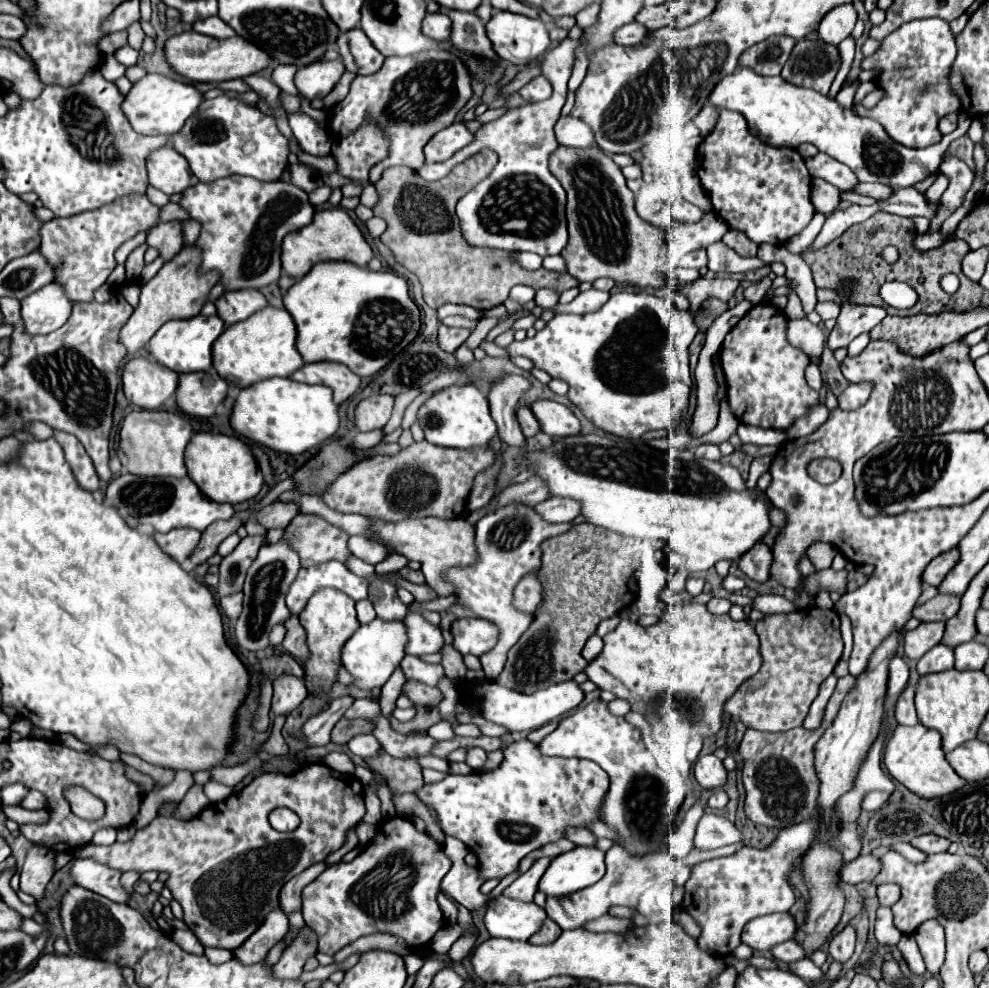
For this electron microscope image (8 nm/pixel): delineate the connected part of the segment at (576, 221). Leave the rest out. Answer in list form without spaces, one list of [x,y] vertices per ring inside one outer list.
[[[558,145],[550,157],[550,171],[562,181],[568,195],[568,245],[562,249],[566,271],[578,281],[610,277],[616,283],[634,287],[662,287],[666,275],[676,269],[676,259],[668,251],[666,233],[642,221],[634,209],[634,193],[626,187],[622,169],[598,147],[578,149]]]

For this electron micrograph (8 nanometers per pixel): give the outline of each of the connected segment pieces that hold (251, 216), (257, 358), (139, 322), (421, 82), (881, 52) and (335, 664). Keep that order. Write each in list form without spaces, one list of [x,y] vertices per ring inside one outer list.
[[[226,177],[224,181],[210,181],[210,183],[198,183],[184,191],[184,197],[180,201],[184,209],[192,215],[192,219],[198,219],[202,223],[202,233],[196,241],[198,247],[202,247],[202,271],[216,269],[220,271],[220,283],[226,285],[228,291],[232,289],[262,289],[274,281],[280,279],[282,267],[280,267],[280,245],[284,235],[290,231],[298,231],[304,225],[308,225],[314,217],[314,207],[308,201],[308,193],[298,189],[296,185],[274,181],[274,183],[262,183],[252,177]]]
[[[266,305],[260,313],[248,317],[248,321],[240,321],[240,325],[230,325],[224,329],[220,341],[214,345],[214,369],[224,381],[228,381],[230,387],[238,389],[270,377],[290,377],[304,365],[294,343],[296,327],[290,313],[286,309]]]
[[[186,245],[176,257],[172,257],[172,261],[166,261],[164,267],[148,283],[142,285],[140,303],[120,331],[120,341],[126,345],[130,355],[142,349],[166,321],[190,319],[200,313],[212,287],[216,285],[216,277],[200,277],[196,269],[200,269],[200,249],[196,249],[194,245]]]
[[[424,51],[412,57],[386,57],[380,71],[352,81],[350,93],[332,109],[328,129],[336,137],[354,133],[366,115],[376,117],[376,123],[390,137],[390,157],[370,169],[370,181],[376,183],[384,169],[406,165],[420,169],[424,165],[424,145],[438,131],[454,123],[458,111],[472,97],[472,75],[460,57],[448,51]]]
[[[942,19],[912,21],[890,33],[882,41],[882,47],[862,63],[862,69],[878,71],[876,81],[886,95],[870,109],[856,103],[854,111],[880,121],[888,135],[900,145],[920,149],[938,143],[942,139],[938,131],[940,117],[960,111],[960,99],[956,99],[948,81],[952,61],[956,59],[956,43],[952,39],[948,23]]]
[[[318,589],[308,599],[308,603],[302,609],[302,613],[298,615],[298,619],[306,631],[306,647],[310,653],[308,659],[302,661],[306,687],[308,687],[310,695],[314,691],[320,691],[326,695],[332,691],[334,683],[338,681],[338,669],[342,667],[340,649],[344,647],[344,641],[348,641],[348,637],[352,637],[352,633],[356,633],[356,629],[360,627],[358,619],[356,619],[354,601],[346,593],[340,593],[340,589]]]

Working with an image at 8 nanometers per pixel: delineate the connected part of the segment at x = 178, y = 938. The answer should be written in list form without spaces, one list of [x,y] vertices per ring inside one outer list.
[[[190,929],[173,931],[172,939],[174,939],[184,951],[196,953],[196,955],[204,955],[204,947],[200,945],[200,941],[196,939],[196,935],[194,935]]]

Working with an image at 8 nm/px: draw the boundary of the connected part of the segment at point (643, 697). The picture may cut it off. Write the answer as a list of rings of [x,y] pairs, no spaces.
[[[666,589],[664,593],[670,607],[664,611],[662,619],[656,625],[642,627],[624,615],[620,625],[604,637],[600,655],[586,667],[584,673],[592,683],[596,683],[598,689],[608,689],[616,697],[626,699],[630,707],[642,713],[652,725],[668,711],[676,711],[682,719],[690,719],[694,723],[696,735],[712,737],[722,729],[724,701],[734,695],[736,687],[756,675],[762,665],[758,635],[748,619],[734,621],[730,615],[714,615],[706,609],[706,605],[696,603],[688,591],[674,593]]]

